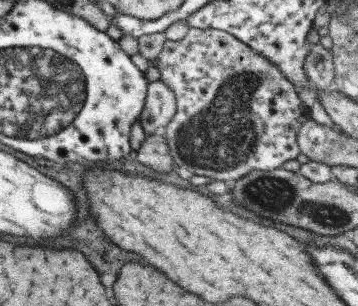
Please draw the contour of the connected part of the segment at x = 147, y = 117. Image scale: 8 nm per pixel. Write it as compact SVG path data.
M161 80L148 82L145 106L141 111L141 126L147 136L162 131L176 113L174 91Z

